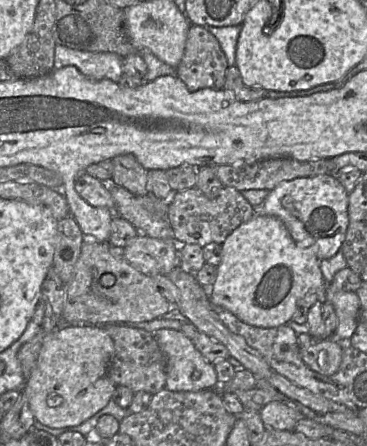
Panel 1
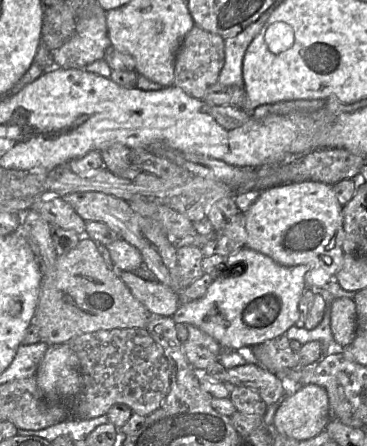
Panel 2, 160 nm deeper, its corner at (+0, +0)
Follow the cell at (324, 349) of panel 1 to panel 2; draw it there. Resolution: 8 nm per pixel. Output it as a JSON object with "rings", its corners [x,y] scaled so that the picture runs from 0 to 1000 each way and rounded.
{"rings":[[[777,749],[684,778],[698,814],[749,839],[766,830],[798,827],[815,812],[815,789],[790,780]]]}

